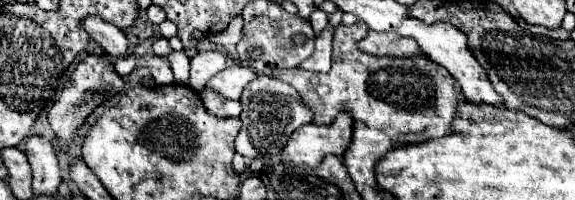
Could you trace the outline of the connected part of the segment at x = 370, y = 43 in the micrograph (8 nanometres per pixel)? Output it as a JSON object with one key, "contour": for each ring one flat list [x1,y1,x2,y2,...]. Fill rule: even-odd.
{"contour":[[369,31,369,35,359,43,359,49,371,55,389,55,389,57,423,55,415,39,407,39,395,33,377,33,377,31]]}

